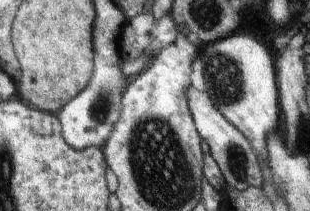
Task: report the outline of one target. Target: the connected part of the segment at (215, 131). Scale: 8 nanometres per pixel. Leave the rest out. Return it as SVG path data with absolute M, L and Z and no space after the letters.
M190 85L184 90L184 93L197 134L207 145L209 155L216 162L223 180L226 181L226 189L230 188L230 183L236 192L245 190L248 186L260 188L263 179L257 155L248 140L221 113L214 109L206 92L198 91Z

